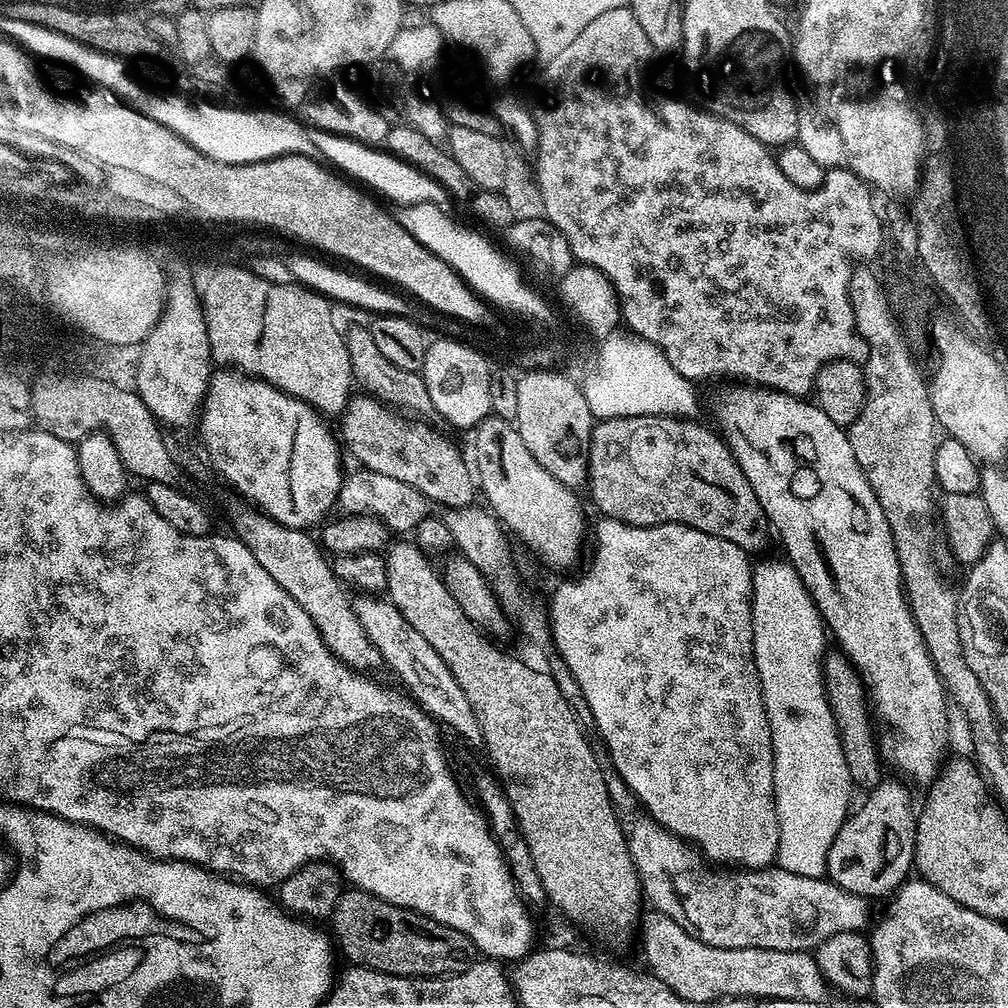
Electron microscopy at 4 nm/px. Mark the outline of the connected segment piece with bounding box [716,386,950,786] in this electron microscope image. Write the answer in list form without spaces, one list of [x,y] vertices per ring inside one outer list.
[[[759,386],[736,388],[734,392],[722,393],[716,404],[719,431],[746,474],[767,523],[774,532],[776,527],[788,551],[788,563],[808,588],[827,631],[836,635],[839,651],[863,677],[867,699],[875,715],[880,715],[881,722],[888,727],[889,738],[896,743],[881,739],[879,757],[888,768],[901,772],[896,773],[901,777],[909,776],[916,784],[931,785],[946,760],[950,696],[908,605],[890,522],[886,522],[886,514],[862,466],[858,466],[858,458],[854,458],[848,433],[830,422],[821,408],[807,399]]]

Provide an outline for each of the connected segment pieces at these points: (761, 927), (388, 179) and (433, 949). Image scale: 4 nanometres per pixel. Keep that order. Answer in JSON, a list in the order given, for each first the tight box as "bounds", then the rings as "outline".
[{"bounds":[604,771,865,951],"outline":[[[605,771],[604,781],[618,826],[622,826],[630,858],[634,858],[634,866],[640,875],[640,887],[647,903],[649,900],[653,909],[668,915],[702,943],[720,949],[766,947],[770,950],[805,951],[815,949],[826,938],[839,932],[860,932],[863,929],[865,897],[837,888],[827,878],[806,878],[802,874],[790,874],[779,866],[767,870],[717,870],[693,845],[651,819],[616,771]]]},{"bounds":[308,127,452,211],"outline":[[[311,127],[308,135],[316,148],[317,153],[328,158],[339,171],[344,170],[351,179],[364,182],[366,185],[378,190],[388,199],[396,202],[395,205],[409,205],[416,203],[433,202],[442,210],[447,211],[452,202],[452,195],[437,181],[422,171],[418,171],[412,164],[398,159],[391,153],[377,147],[358,143],[353,138],[326,132],[321,128]]]},{"bounds":[330,888,478,976],"outline":[[[361,888],[341,891],[330,923],[331,939],[349,965],[373,968],[391,976],[452,976],[464,972],[478,959],[474,942],[462,930],[454,930],[454,926],[446,926],[433,916],[394,906]]]}]

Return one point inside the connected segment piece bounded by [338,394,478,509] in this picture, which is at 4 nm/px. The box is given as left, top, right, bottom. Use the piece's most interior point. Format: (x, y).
(380, 438)

